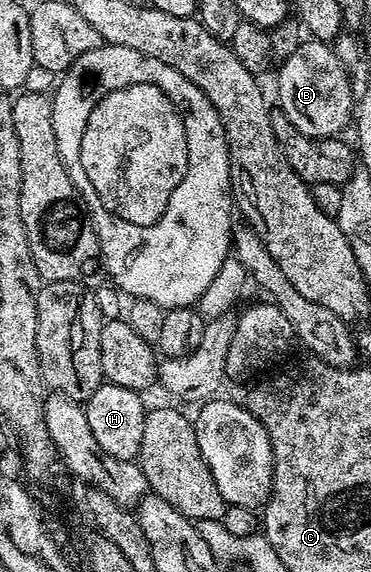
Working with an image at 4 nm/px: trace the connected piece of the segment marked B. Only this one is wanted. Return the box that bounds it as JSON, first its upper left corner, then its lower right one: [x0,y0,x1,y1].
[277,39,355,137]

